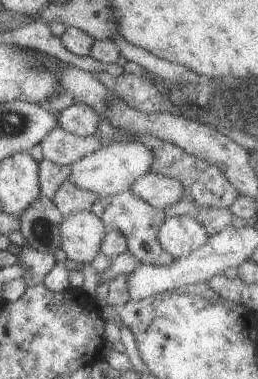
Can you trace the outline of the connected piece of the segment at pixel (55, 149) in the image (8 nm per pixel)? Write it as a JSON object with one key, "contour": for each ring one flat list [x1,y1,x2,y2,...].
{"contour":[[59,125,40,144,44,159,65,165,75,163,103,147,97,135,73,135]]}

